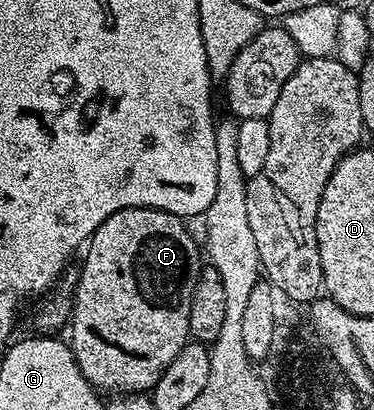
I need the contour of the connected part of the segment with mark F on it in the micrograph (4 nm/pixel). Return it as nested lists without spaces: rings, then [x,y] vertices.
[[[126,208],[125,210],[114,212],[114,216],[110,216],[104,221],[92,233],[91,238],[88,239],[86,249],[83,251],[83,254],[85,254],[84,263],[80,266],[80,279],[76,282],[76,290],[74,289],[74,297],[72,299],[72,313],[70,315],[72,338],[70,337],[70,345],[72,347],[72,355],[76,357],[76,363],[82,372],[82,376],[97,391],[116,390],[112,392],[119,392],[120,394],[152,391],[158,384],[162,372],[166,372],[166,368],[170,368],[170,360],[174,360],[174,356],[178,356],[178,352],[189,341],[190,296],[194,296],[194,284],[198,280],[202,269],[202,250],[201,247],[200,250],[196,247],[196,242],[192,239],[191,232],[184,226],[187,225],[181,219],[161,210]]]

